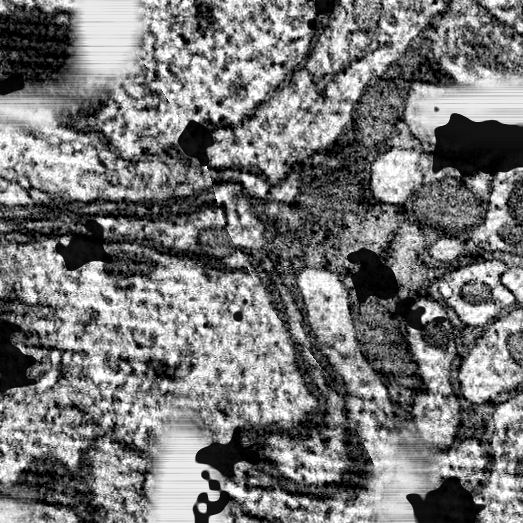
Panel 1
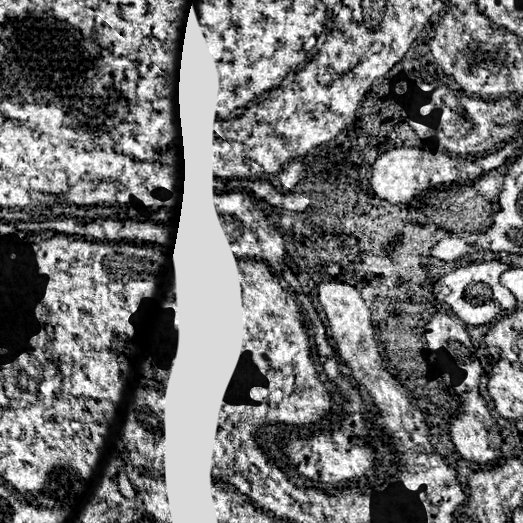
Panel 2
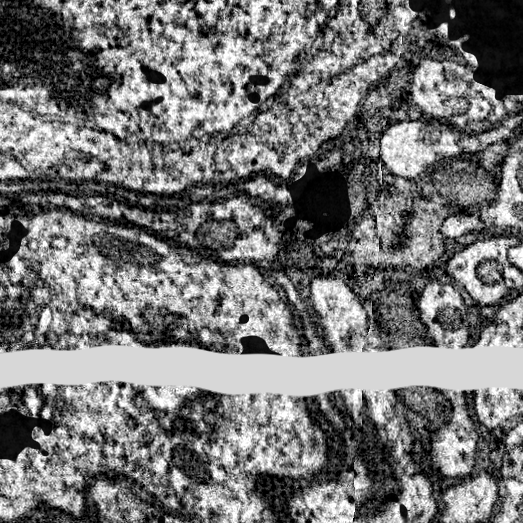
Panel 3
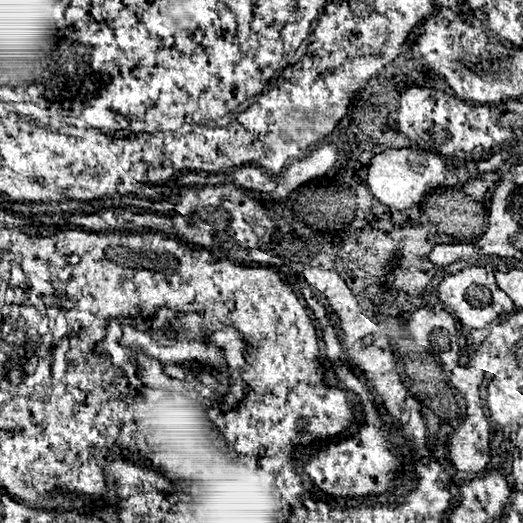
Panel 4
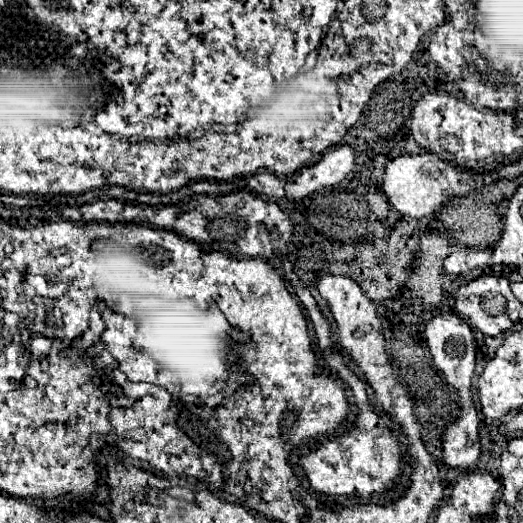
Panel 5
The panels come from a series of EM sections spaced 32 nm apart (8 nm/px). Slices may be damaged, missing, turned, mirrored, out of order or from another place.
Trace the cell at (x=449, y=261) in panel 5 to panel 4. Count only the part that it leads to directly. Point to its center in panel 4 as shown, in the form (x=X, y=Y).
(x=445, y=255)

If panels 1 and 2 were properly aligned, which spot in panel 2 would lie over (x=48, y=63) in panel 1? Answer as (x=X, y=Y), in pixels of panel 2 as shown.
(x=59, y=64)

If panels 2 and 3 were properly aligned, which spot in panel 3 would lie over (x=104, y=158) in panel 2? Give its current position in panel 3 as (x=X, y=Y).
(x=89, y=136)

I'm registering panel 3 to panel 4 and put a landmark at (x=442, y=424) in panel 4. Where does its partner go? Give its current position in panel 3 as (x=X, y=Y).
(x=431, y=431)

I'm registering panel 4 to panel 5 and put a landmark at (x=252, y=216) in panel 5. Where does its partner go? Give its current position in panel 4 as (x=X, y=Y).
(x=239, y=209)

